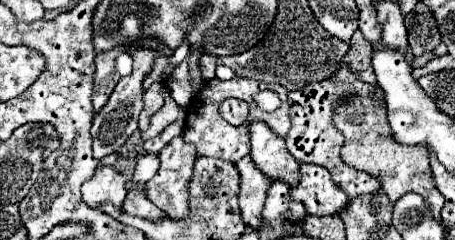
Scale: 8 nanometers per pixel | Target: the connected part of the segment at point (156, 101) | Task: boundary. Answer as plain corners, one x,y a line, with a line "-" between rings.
151,84
149,90
145,92
145,108
141,110
139,130
147,130
151,116
163,106
163,92
165,92
165,84

